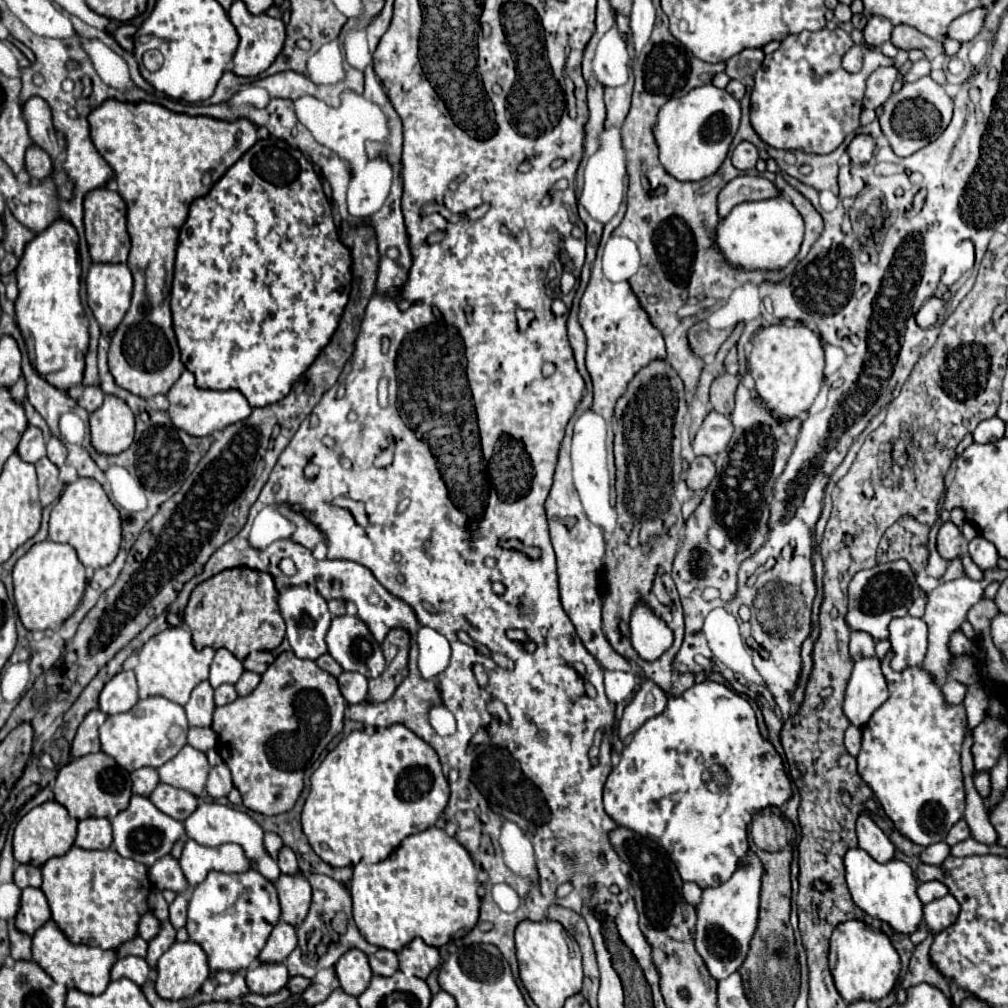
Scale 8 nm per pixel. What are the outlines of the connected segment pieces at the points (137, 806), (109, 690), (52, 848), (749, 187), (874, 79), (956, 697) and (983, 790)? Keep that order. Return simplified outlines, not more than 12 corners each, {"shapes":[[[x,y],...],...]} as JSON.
{"shapes":[[[132,795],[112,819],[114,849],[150,867],[184,823]],[[120,671],[100,693],[100,709],[116,715],[138,701],[134,671]],[[58,801],[16,825],[16,861],[42,867],[74,845],[78,821]],[[738,175],[718,195],[718,215],[734,205],[778,197],[760,175]],[[896,67],[866,81],[863,108],[878,109],[892,93]],[[950,679],[942,693],[950,705],[962,703],[966,685]],[[974,771],[974,787],[986,799],[990,795],[988,771]]]}

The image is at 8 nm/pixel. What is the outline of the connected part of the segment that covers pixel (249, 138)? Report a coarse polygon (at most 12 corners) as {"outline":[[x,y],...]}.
{"outline":[[104,101],[92,141],[128,207],[132,305],[108,365],[138,397],[186,369],[178,231],[256,143],[250,121]]}

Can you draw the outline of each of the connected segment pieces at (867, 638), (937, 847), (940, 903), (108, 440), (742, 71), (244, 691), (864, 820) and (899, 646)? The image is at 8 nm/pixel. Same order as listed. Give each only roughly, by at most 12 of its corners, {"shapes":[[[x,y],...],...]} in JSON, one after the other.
{"shapes":[[[864,631],[850,635],[850,655],[872,657],[874,639]],[[934,843],[920,853],[920,861],[942,865],[950,855],[950,845]],[[952,895],[924,905],[932,933],[952,925],[960,905]],[[106,395],[90,413],[92,445],[116,455],[132,445],[134,413]],[[744,49],[726,61],[730,79],[746,79],[764,59],[762,49]],[[244,671],[236,683],[238,695],[248,695],[260,683],[258,673]],[[868,811],[856,821],[858,847],[890,861],[896,847]],[[904,615],[890,621],[892,669],[922,665],[926,623]]]}

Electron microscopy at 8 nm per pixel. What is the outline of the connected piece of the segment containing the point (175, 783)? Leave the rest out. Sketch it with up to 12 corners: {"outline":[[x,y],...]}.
{"outline":[[184,745],[158,767],[160,781],[200,797],[210,765]]}

